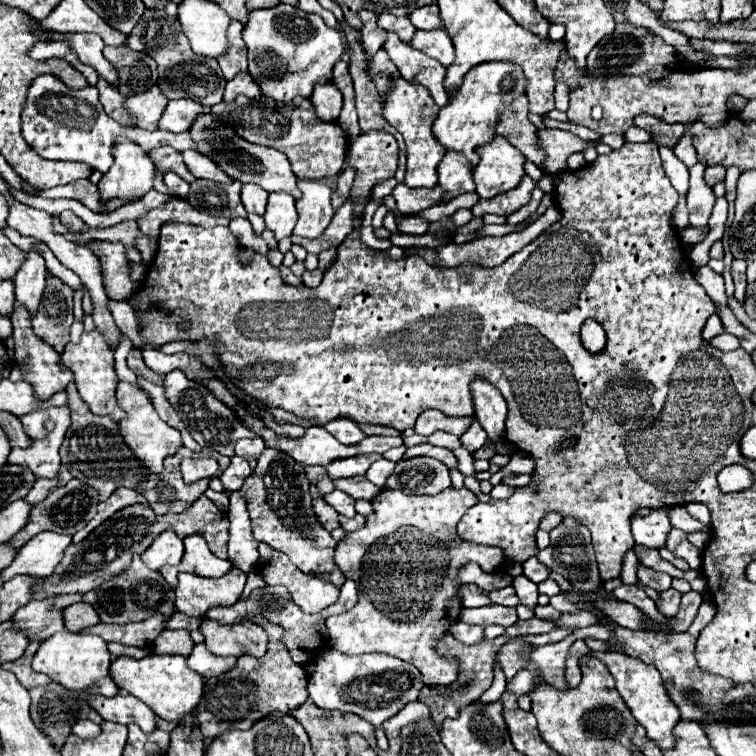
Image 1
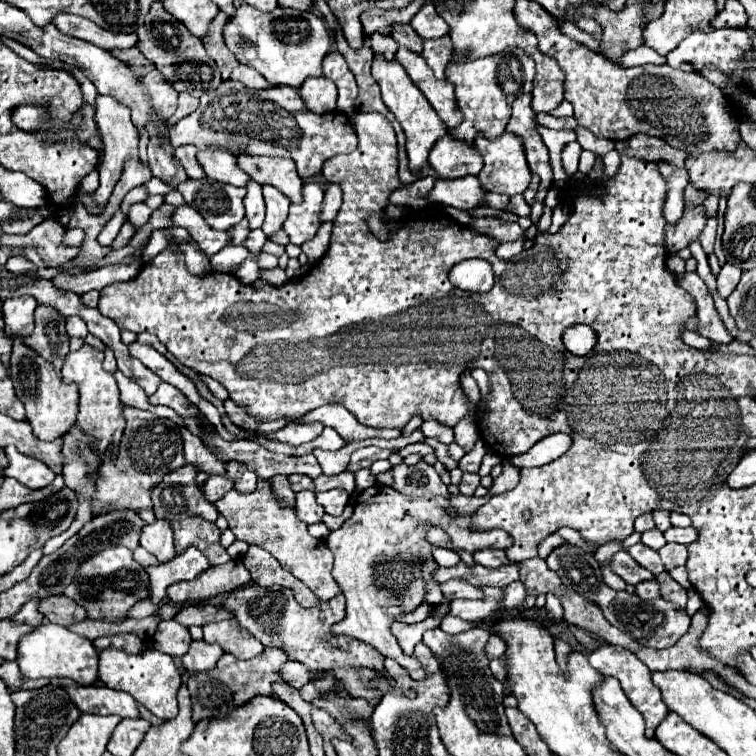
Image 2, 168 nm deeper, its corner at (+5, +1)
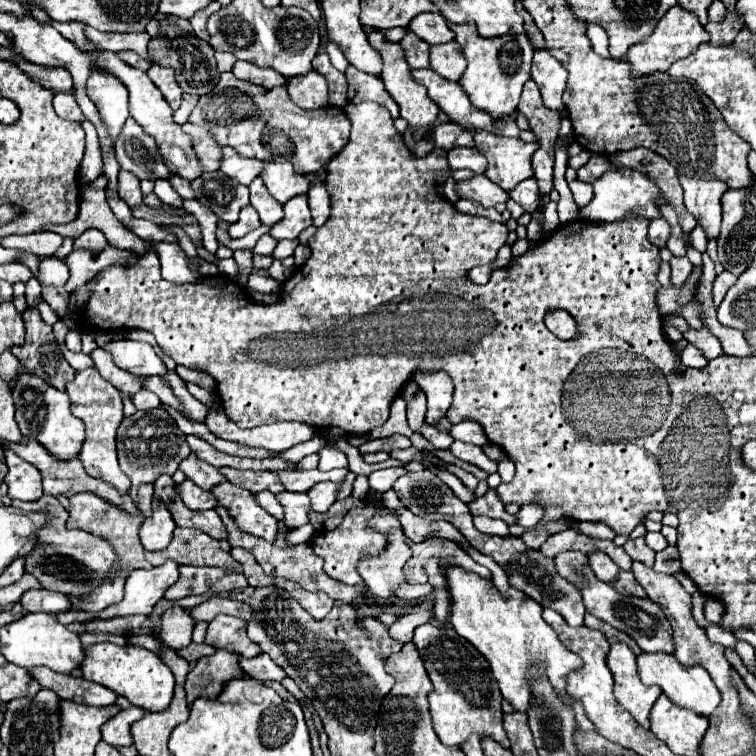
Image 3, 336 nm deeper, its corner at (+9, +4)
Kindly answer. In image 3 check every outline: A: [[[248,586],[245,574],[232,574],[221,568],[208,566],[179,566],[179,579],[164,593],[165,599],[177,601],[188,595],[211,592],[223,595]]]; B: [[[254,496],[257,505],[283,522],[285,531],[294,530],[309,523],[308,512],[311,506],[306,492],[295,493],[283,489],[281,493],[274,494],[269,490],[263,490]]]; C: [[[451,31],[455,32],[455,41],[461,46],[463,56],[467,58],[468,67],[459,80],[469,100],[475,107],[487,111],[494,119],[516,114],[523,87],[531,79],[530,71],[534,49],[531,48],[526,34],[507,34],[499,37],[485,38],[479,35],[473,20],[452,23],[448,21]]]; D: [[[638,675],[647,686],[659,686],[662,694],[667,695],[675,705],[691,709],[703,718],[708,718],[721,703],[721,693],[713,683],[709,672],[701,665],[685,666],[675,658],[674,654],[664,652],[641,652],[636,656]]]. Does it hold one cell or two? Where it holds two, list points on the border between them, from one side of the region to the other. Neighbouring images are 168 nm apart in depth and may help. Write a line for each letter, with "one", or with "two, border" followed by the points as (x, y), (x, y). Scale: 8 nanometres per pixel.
A: one
B: two, border (275, 494), (274, 499), (283, 512), (281, 520)
C: one
D: one

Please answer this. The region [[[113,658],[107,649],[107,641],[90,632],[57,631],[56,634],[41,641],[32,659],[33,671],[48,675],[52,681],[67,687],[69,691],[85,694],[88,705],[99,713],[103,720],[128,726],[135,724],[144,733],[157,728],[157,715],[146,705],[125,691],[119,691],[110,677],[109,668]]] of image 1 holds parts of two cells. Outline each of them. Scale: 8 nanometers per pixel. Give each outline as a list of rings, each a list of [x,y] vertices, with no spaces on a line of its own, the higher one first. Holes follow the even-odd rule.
[[[62,630],[40,642],[31,667],[33,671],[48,675],[52,681],[67,687],[69,691],[114,697],[119,690],[109,673],[112,660],[107,649],[107,641],[99,635],[87,631],[74,633]]]
[[[119,691],[114,697],[100,694],[87,694],[88,705],[99,713],[103,720],[128,726],[135,724],[144,733],[151,733],[157,728],[157,715],[146,705],[125,691]]]

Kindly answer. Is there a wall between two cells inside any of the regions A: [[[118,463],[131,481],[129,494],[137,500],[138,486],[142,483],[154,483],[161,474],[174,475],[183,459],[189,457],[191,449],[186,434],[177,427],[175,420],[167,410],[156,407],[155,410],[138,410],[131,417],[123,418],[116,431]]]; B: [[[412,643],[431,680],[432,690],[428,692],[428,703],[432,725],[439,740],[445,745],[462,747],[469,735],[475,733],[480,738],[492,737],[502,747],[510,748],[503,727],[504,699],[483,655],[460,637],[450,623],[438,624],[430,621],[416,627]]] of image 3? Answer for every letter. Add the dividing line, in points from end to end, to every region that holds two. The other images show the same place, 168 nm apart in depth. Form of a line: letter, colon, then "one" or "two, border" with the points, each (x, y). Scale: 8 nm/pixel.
A: one
B: one

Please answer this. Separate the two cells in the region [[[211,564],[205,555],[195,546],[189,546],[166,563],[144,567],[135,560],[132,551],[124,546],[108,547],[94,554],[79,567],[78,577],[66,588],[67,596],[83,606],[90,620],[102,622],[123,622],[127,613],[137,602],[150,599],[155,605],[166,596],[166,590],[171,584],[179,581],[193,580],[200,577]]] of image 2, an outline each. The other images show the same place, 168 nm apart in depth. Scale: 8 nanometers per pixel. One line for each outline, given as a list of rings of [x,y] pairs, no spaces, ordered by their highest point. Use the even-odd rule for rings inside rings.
[[[124,546],[108,547],[79,567],[78,577],[67,586],[64,596],[83,606],[90,620],[123,622],[134,604],[150,599],[150,578],[131,550]]]
[[[195,546],[185,548],[169,562],[145,567],[150,578],[150,600],[155,605],[159,604],[171,584],[198,578],[210,567],[206,556]]]

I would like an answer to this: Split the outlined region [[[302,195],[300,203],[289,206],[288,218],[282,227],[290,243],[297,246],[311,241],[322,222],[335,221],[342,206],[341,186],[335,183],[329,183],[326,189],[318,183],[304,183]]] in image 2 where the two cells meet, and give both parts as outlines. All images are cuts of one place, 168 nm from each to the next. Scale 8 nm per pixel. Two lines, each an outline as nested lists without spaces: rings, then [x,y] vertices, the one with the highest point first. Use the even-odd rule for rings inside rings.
[[[308,182],[302,186],[303,200],[291,203],[288,218],[283,230],[289,236],[290,243],[302,246],[311,241],[322,224],[321,209],[324,200],[324,188],[318,183]]]
[[[329,183],[324,189],[324,200],[321,209],[322,222],[335,221],[339,210],[342,206],[342,191],[341,186],[335,183]]]

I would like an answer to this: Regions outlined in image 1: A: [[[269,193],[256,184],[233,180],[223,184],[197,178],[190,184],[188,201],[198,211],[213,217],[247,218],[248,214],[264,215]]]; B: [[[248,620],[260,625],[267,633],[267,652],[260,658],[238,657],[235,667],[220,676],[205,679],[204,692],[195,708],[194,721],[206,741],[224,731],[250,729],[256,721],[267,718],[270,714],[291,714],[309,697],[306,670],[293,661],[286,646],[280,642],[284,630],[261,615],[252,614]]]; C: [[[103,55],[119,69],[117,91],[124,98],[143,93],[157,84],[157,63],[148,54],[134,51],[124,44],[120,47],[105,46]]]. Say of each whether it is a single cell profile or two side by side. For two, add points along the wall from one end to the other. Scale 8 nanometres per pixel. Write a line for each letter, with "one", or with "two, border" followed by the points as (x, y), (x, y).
A: two, border (243, 184), (240, 190), (240, 199), (248, 213)
B: one
C: one

